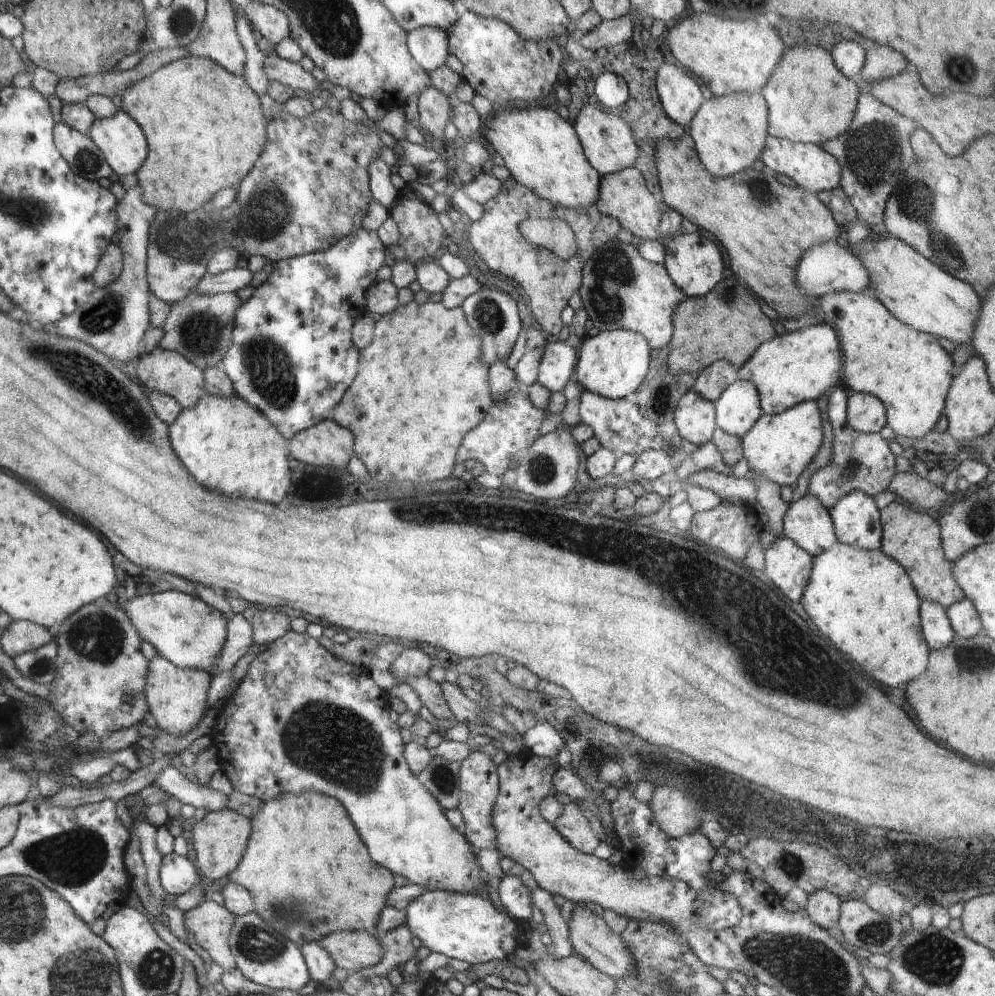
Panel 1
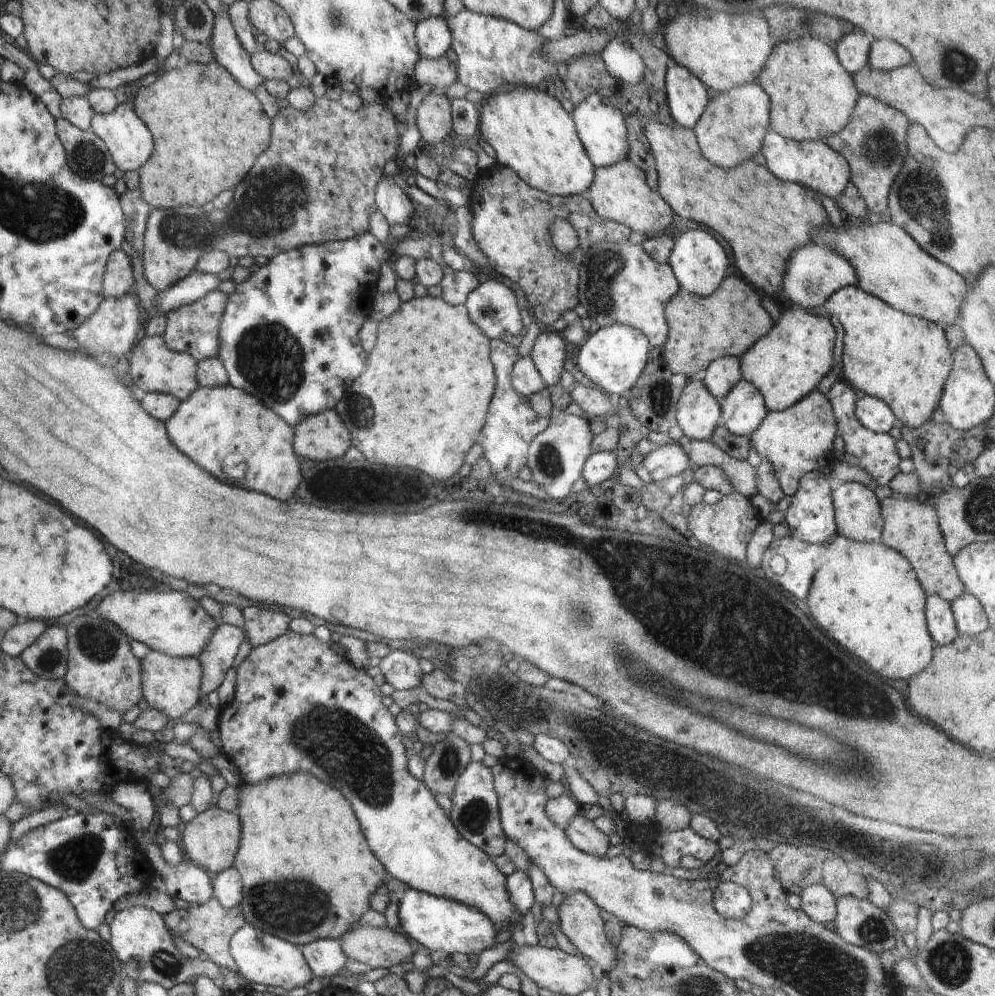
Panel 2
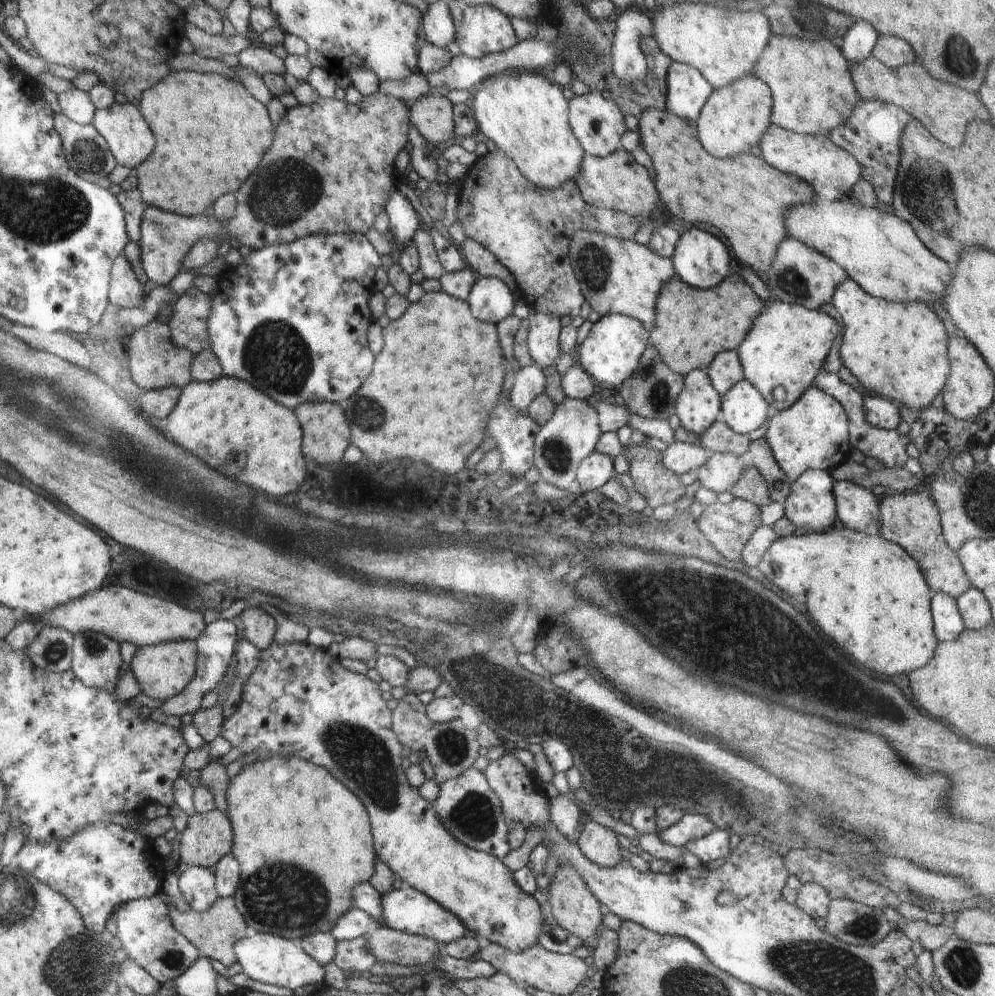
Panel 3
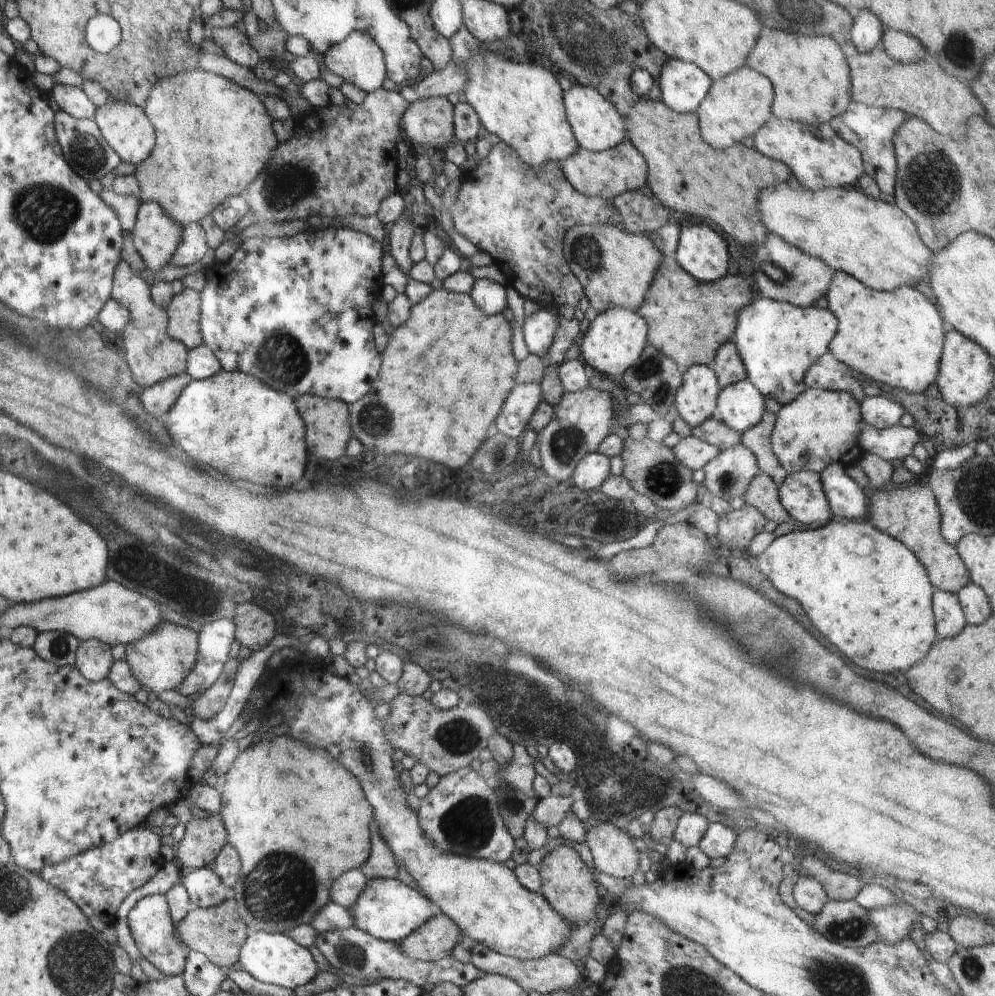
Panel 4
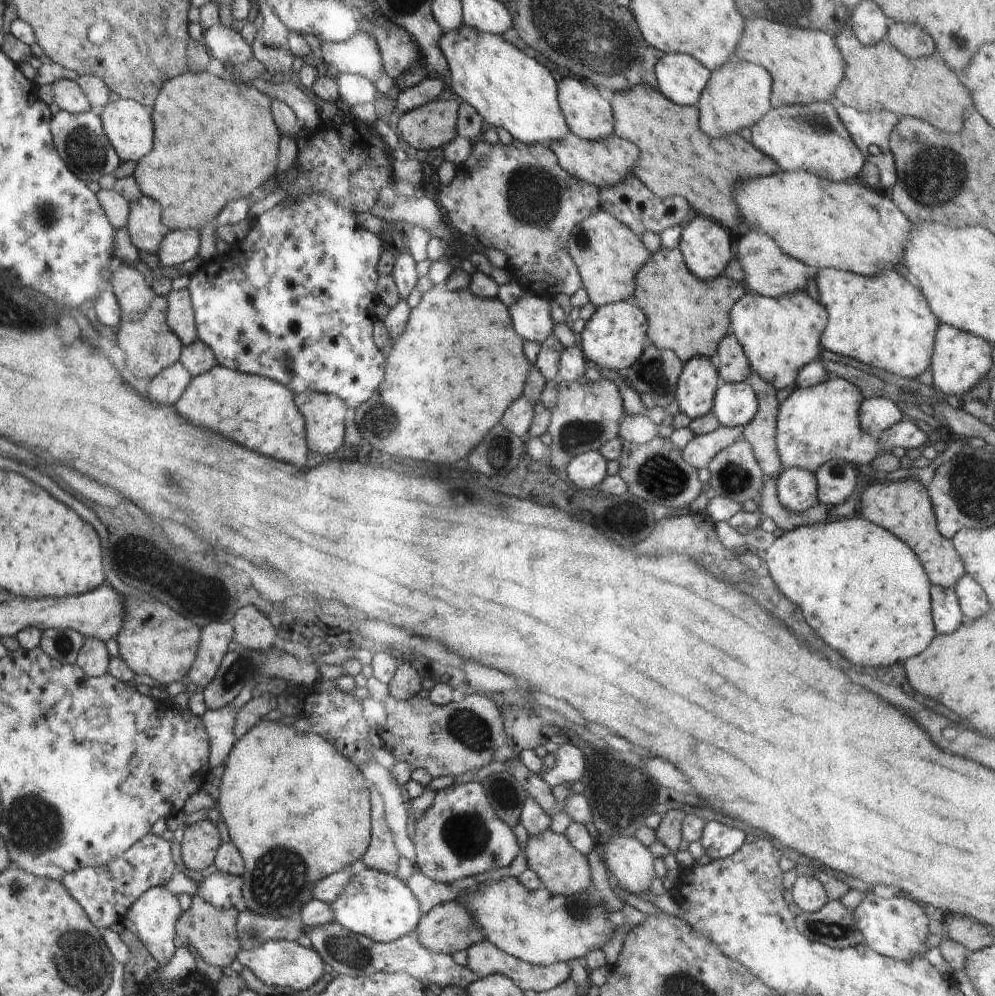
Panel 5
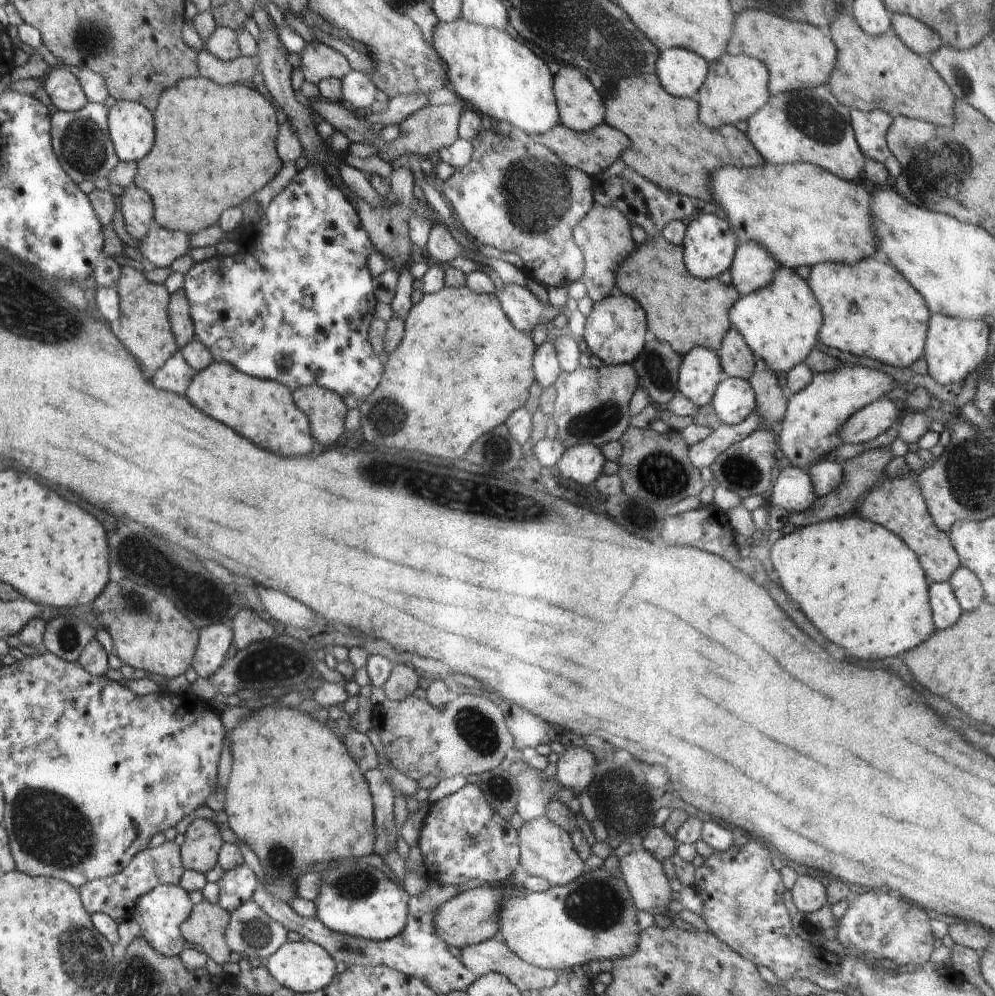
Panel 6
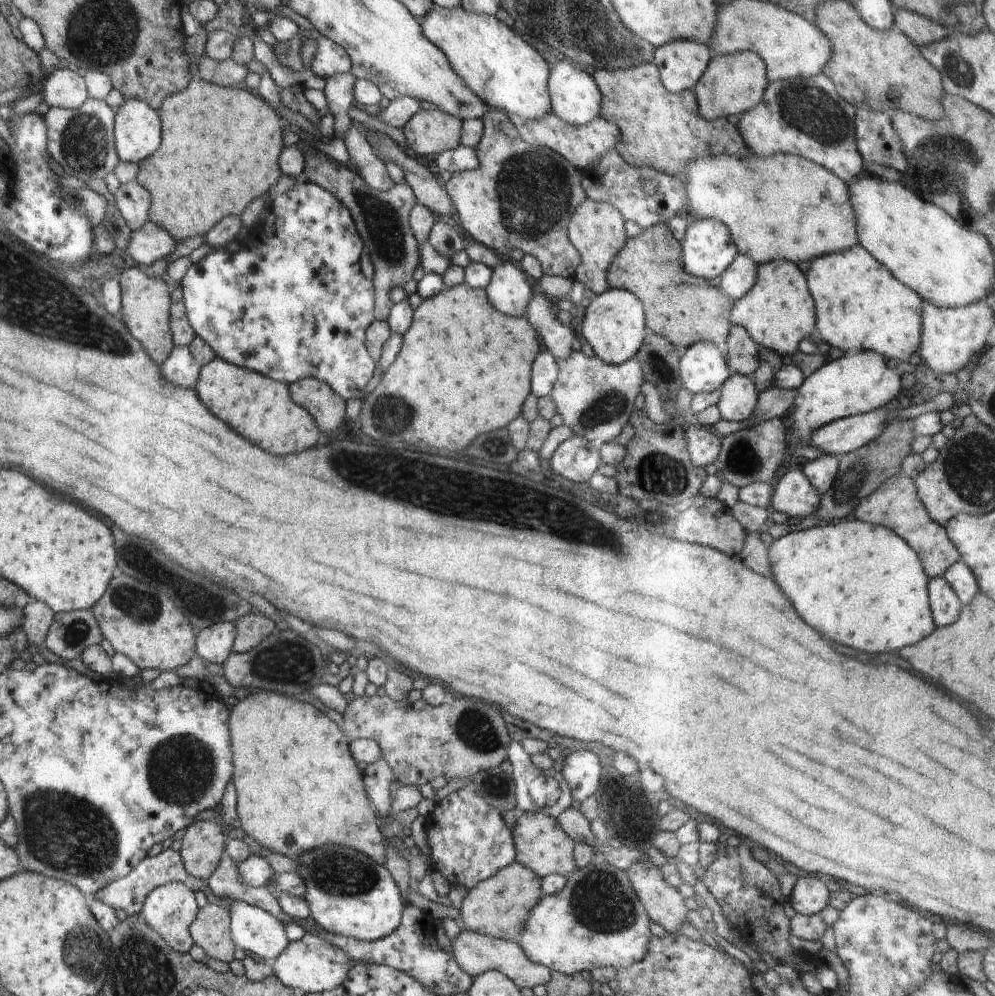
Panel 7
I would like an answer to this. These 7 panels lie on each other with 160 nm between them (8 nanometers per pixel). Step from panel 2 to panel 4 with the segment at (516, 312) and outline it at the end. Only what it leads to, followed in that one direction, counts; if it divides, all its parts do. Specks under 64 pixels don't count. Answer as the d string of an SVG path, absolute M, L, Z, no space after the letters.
M476 279L470 296L474 304L489 315L502 313L508 307L506 287L490 279Z

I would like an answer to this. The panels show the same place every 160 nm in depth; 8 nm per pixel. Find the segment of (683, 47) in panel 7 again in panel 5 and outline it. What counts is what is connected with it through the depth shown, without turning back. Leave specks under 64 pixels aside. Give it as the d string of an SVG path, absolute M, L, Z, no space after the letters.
M665 53L655 66L656 88L669 101L696 106L711 72L686 53Z

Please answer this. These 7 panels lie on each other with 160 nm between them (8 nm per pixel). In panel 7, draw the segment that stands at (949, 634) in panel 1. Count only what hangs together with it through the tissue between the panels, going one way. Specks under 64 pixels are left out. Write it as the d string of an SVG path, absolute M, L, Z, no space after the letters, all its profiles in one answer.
M943 576L929 579L927 591L935 626L950 626L956 622L960 608L964 605L948 581Z

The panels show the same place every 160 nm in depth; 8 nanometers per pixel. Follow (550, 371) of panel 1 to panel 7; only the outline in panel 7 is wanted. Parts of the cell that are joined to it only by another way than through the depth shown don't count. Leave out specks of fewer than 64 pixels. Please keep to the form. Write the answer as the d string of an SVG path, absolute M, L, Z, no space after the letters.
M509 258L491 271L491 281L485 289L492 306L508 316L525 316L533 287L529 276Z

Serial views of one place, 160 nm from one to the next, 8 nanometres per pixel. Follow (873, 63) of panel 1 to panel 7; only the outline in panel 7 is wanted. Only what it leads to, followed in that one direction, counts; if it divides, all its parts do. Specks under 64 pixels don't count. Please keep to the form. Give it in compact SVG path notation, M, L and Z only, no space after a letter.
M894 10L895 29L902 31L905 35L910 37L910 40L918 47L932 44L940 38L946 37L948 34L948 28L916 14L916 12L910 12L910 10Z

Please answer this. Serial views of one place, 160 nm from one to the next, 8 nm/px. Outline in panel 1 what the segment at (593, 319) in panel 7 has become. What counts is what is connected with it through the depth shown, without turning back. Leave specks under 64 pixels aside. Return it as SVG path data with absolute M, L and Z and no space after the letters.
M626 329L600 331L597 336L589 336L588 340L584 340L584 344L580 345L574 378L584 386L585 390L609 399L624 399L625 396L636 392L640 388L640 384L642 384L649 369L650 351L647 340L641 334Z

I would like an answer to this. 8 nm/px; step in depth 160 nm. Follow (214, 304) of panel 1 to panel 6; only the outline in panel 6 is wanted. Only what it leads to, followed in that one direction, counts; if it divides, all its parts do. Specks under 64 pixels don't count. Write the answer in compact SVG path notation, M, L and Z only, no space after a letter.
M182 288L171 296L171 323L175 341L182 348L195 339L195 325L191 318L190 302Z

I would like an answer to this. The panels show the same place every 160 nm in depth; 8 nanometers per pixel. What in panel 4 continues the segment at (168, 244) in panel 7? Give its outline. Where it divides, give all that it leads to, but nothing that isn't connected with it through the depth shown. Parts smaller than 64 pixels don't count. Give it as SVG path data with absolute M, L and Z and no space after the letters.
M200 223L186 225L183 228L182 242L178 246L171 263L175 266L196 264L208 252L204 230Z

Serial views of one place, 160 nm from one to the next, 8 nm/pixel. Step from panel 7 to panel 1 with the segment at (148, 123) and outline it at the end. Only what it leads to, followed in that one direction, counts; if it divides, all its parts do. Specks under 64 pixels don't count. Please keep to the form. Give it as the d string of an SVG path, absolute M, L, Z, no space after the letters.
M121 108L108 118L96 118L90 137L119 176L134 174L146 160L148 143L142 127Z

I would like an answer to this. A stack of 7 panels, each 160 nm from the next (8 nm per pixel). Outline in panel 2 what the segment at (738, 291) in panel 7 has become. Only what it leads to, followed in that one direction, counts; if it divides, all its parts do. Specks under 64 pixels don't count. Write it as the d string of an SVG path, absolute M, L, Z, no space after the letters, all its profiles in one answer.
M812 240L802 248L798 248L788 260L784 282L782 282L782 292L788 296L790 302L799 304L809 312L815 312L820 311L823 304L837 290L847 286L856 286L858 281L854 267L843 256L836 254L836 251L826 245L817 244Z

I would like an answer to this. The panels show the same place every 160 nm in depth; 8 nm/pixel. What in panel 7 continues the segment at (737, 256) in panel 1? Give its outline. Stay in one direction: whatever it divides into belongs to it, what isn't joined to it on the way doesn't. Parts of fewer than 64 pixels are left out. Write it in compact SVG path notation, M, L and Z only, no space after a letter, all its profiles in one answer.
M652 62L628 70L595 70L591 75L602 95L600 115L620 128L622 136L616 144L616 150L632 166L646 164L654 166L657 171L678 177L678 174L686 172L684 164L688 164L696 148L708 148L712 154L716 154L716 150L724 154L746 152L740 132L726 118L704 122L704 118L698 116L694 91L684 90L672 94L662 88L658 70Z

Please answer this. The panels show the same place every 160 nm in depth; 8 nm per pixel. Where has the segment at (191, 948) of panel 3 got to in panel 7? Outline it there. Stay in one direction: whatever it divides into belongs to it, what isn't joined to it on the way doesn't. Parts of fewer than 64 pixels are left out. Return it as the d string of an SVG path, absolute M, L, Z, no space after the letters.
M171 882L152 890L146 898L141 916L176 952L182 954L188 953L195 945L190 926L195 922L196 912L198 906L194 892L188 890L183 882Z

